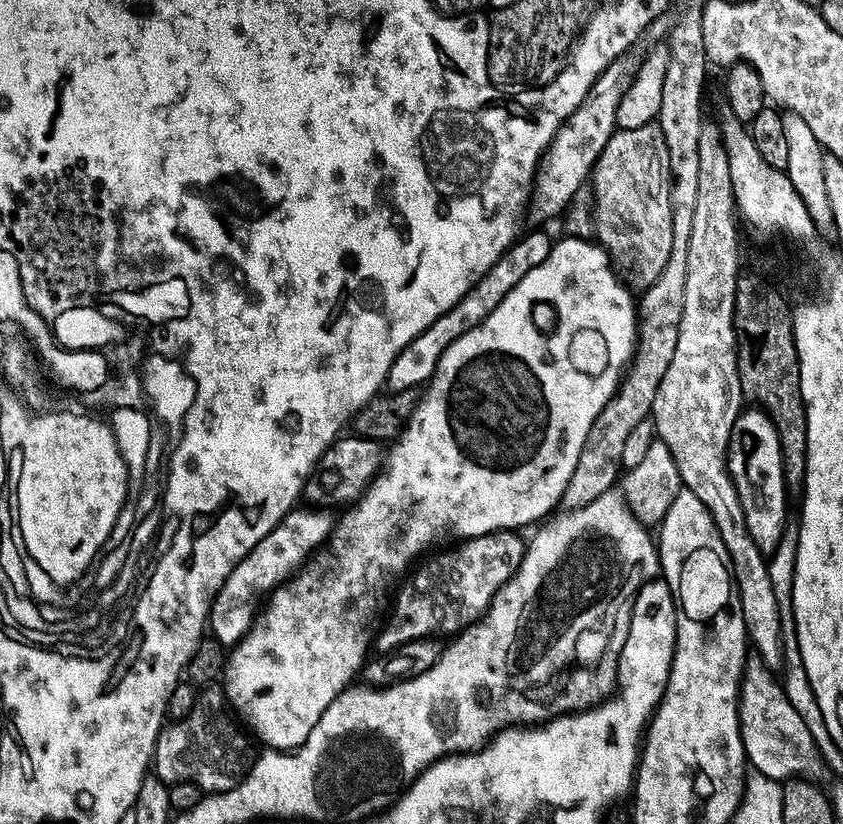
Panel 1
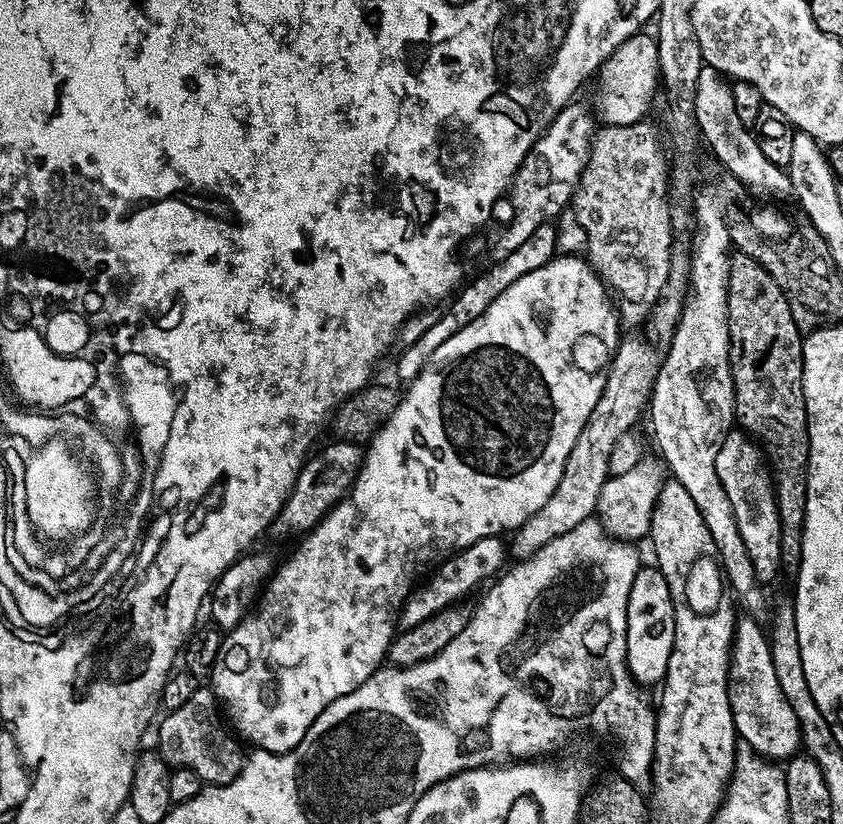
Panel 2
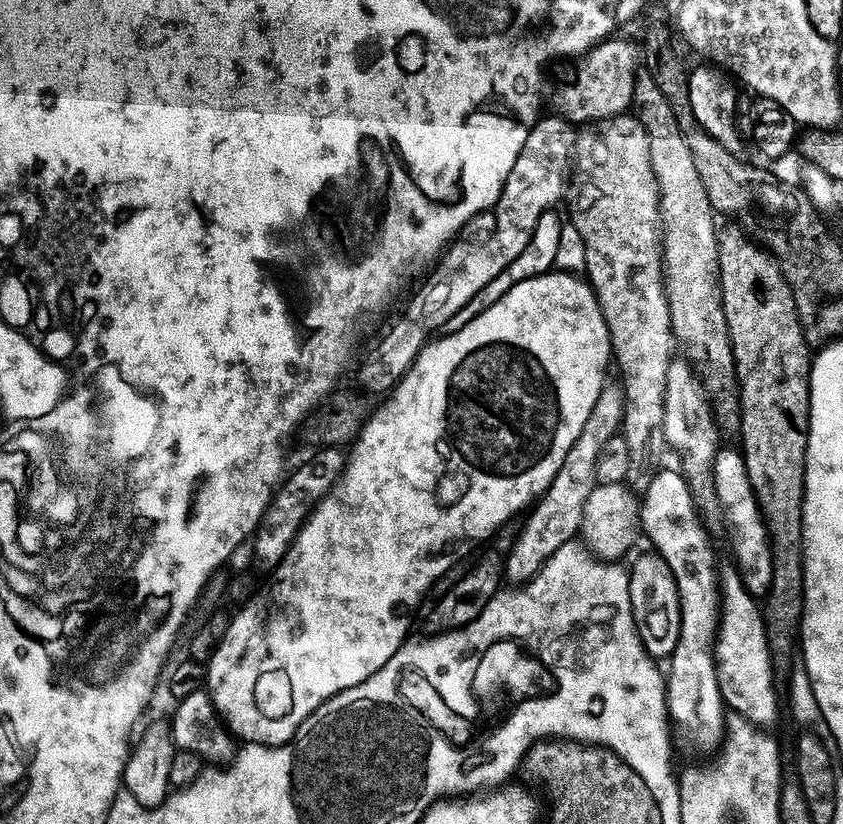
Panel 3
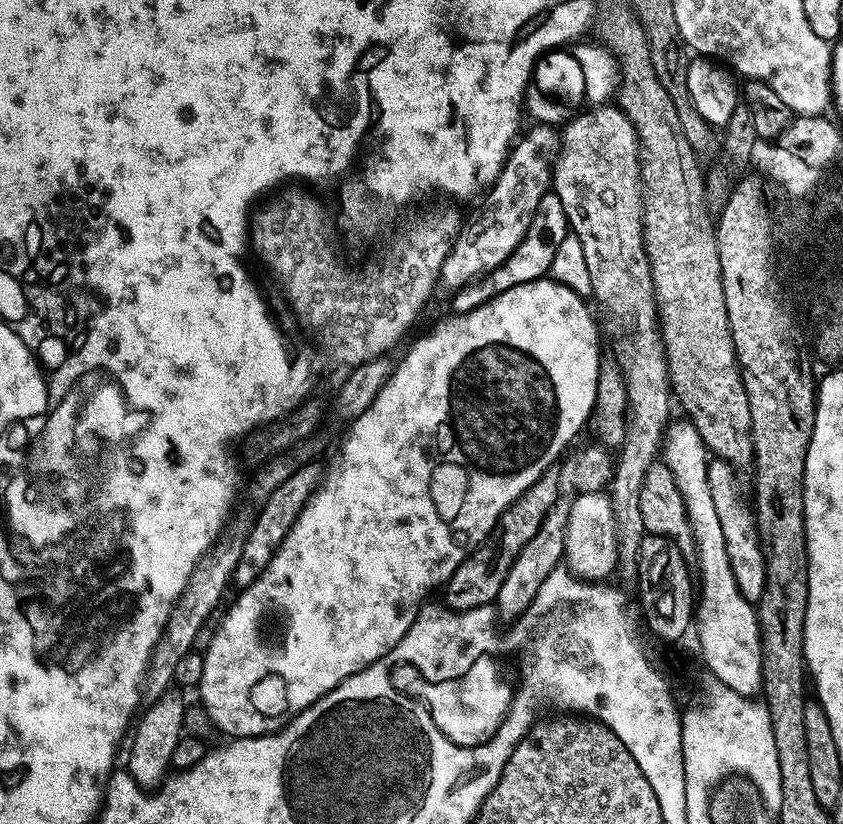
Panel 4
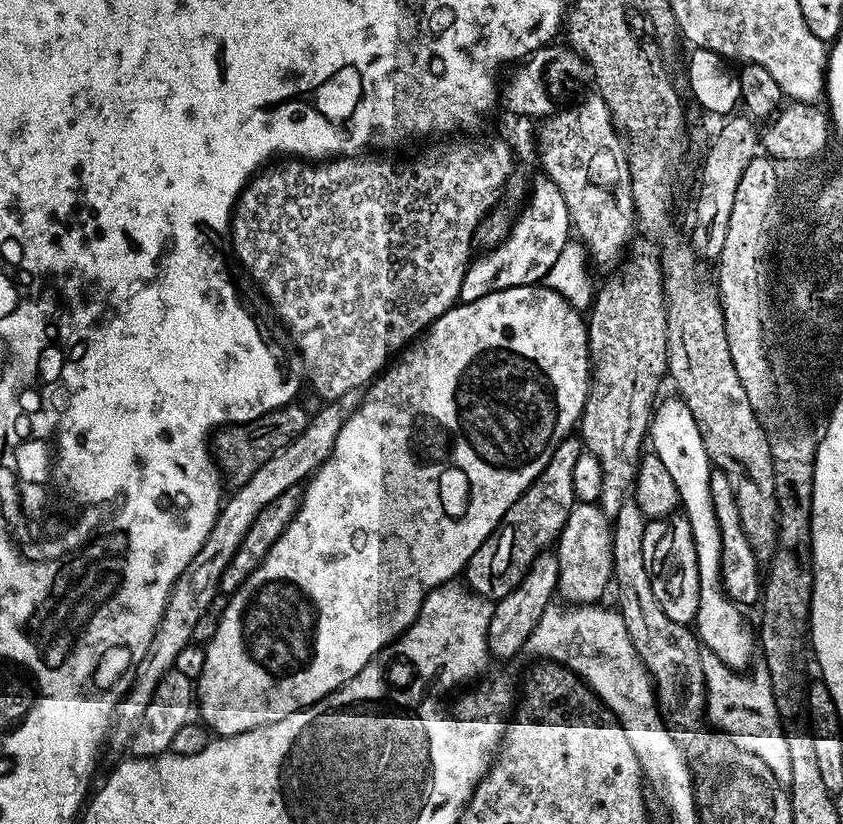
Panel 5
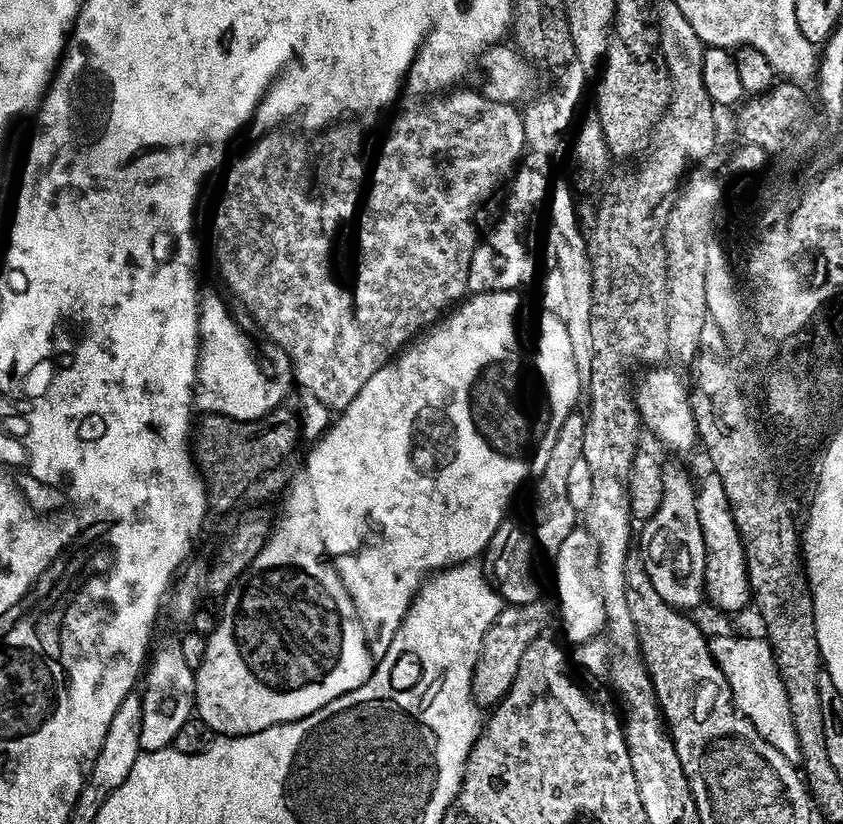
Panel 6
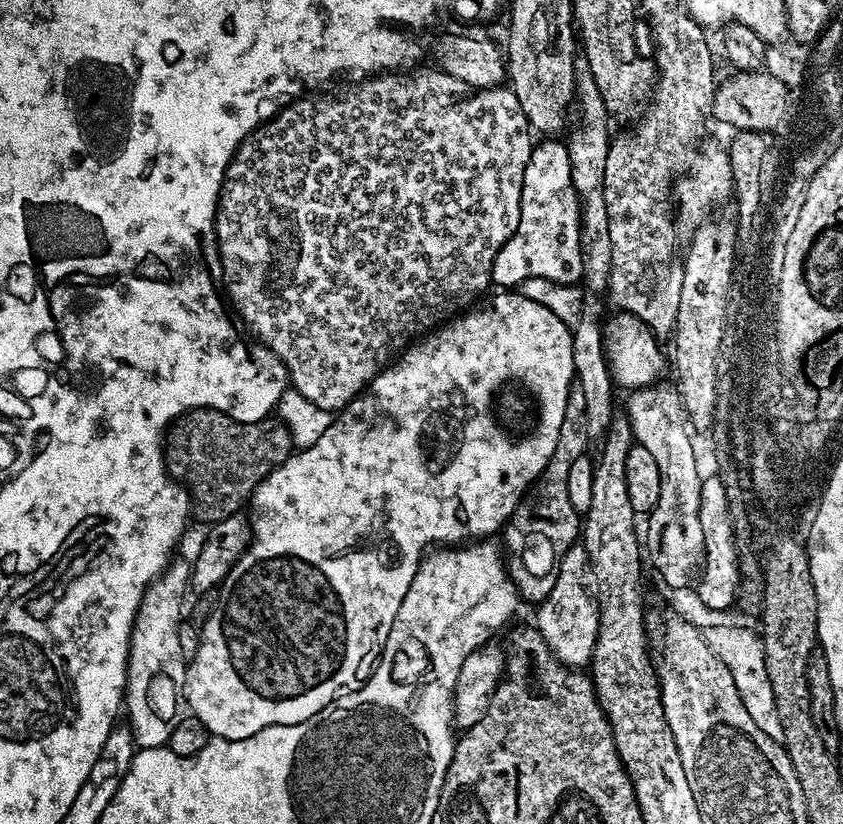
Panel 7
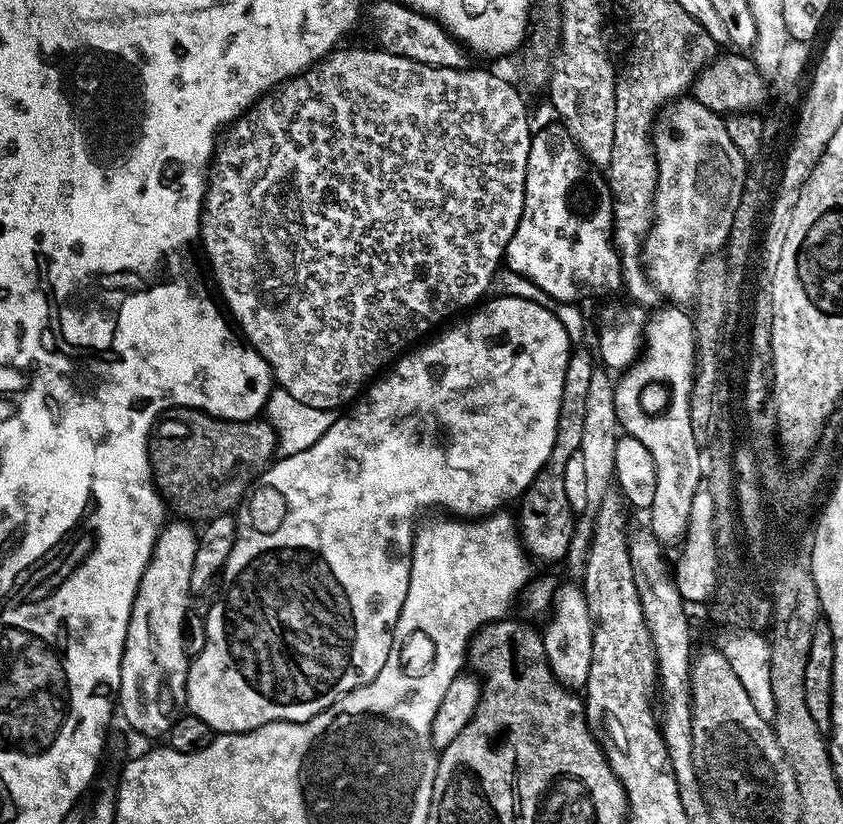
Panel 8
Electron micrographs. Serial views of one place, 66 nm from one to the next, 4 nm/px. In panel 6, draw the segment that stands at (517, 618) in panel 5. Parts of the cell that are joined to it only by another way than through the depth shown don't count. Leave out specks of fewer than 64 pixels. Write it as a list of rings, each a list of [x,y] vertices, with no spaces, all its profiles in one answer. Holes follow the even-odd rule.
[[[539,603],[505,605],[495,613],[491,626],[482,638],[480,653],[472,675],[472,697],[477,705],[495,706],[510,690],[514,682],[514,674],[518,674],[518,662],[522,662],[522,654],[526,654],[526,646],[530,642],[541,639],[542,610]]]

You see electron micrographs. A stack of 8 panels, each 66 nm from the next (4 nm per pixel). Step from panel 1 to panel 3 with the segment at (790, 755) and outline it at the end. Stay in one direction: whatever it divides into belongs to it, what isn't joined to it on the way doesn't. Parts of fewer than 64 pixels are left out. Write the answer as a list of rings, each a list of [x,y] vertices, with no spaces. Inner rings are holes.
[[[721,563],[718,571],[720,573],[720,627],[716,630],[714,655],[720,694],[724,698],[725,705],[733,713],[743,716],[744,719],[761,729],[768,730],[780,716],[780,700],[776,697],[776,684],[772,681],[774,657],[771,648],[768,647],[768,630],[764,623],[762,608],[757,597],[751,596],[749,592],[745,591],[735,563]]]

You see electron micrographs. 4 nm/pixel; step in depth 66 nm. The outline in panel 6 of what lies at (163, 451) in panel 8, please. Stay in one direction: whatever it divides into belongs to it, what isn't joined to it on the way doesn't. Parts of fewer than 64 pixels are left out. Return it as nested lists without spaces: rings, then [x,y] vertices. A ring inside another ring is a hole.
[[[288,406],[274,408],[265,416],[253,420],[239,420],[233,416],[215,414],[201,415],[194,428],[194,459],[208,489],[209,509],[213,513],[230,511],[239,500],[245,499],[247,491],[256,479],[262,478],[272,468],[281,467],[284,461],[280,460],[286,459],[295,450],[299,440],[302,440],[300,418]]]

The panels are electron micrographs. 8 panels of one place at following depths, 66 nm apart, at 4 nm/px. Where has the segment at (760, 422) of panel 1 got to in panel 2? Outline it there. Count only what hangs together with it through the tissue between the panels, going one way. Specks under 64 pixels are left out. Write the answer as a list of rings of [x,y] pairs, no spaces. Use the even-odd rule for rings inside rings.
[[[733,430],[726,434],[722,450],[718,450],[716,469],[718,482],[722,482],[722,490],[726,490],[726,498],[730,498],[730,506],[734,509],[734,522],[738,522],[738,534],[742,534],[742,542],[750,554],[754,574],[761,585],[768,586],[768,583],[782,572],[784,559],[776,491],[772,489],[772,473],[766,463],[765,453],[749,433]]]

